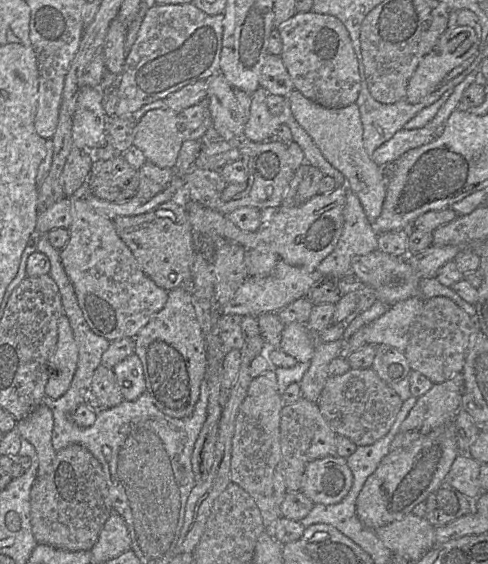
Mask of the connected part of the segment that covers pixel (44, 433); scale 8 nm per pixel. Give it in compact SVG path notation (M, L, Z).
M40 404L25 418L17 421L16 426L21 437L35 447L39 459L38 476L42 476L57 452L52 445L52 411L45 404Z

